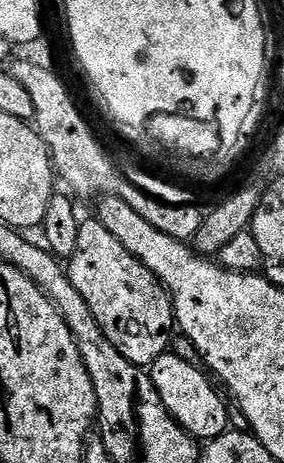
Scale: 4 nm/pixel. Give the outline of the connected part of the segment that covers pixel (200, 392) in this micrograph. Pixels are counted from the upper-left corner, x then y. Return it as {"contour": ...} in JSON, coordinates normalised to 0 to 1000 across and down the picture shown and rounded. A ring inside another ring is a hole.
{"contour":[[[570,771],[549,784],[532,825],[570,857],[570,868],[595,886],[602,901],[694,950],[711,950],[711,946],[746,950],[796,935],[813,920],[806,886],[792,879],[796,862],[789,857],[778,862],[764,853],[768,836],[718,806],[708,810],[673,784],[648,782],[637,773],[595,771]]]}

